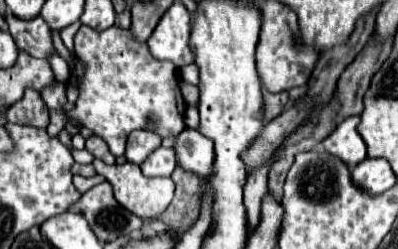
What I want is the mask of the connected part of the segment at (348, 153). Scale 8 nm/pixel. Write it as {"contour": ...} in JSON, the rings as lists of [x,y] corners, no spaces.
{"contour":[[[347,117],[347,119],[343,119],[333,129],[333,133],[321,141],[323,149],[327,153],[339,157],[345,165],[357,165],[359,161],[363,161],[367,157],[365,141],[357,133],[359,121],[361,121],[359,117]]]}

